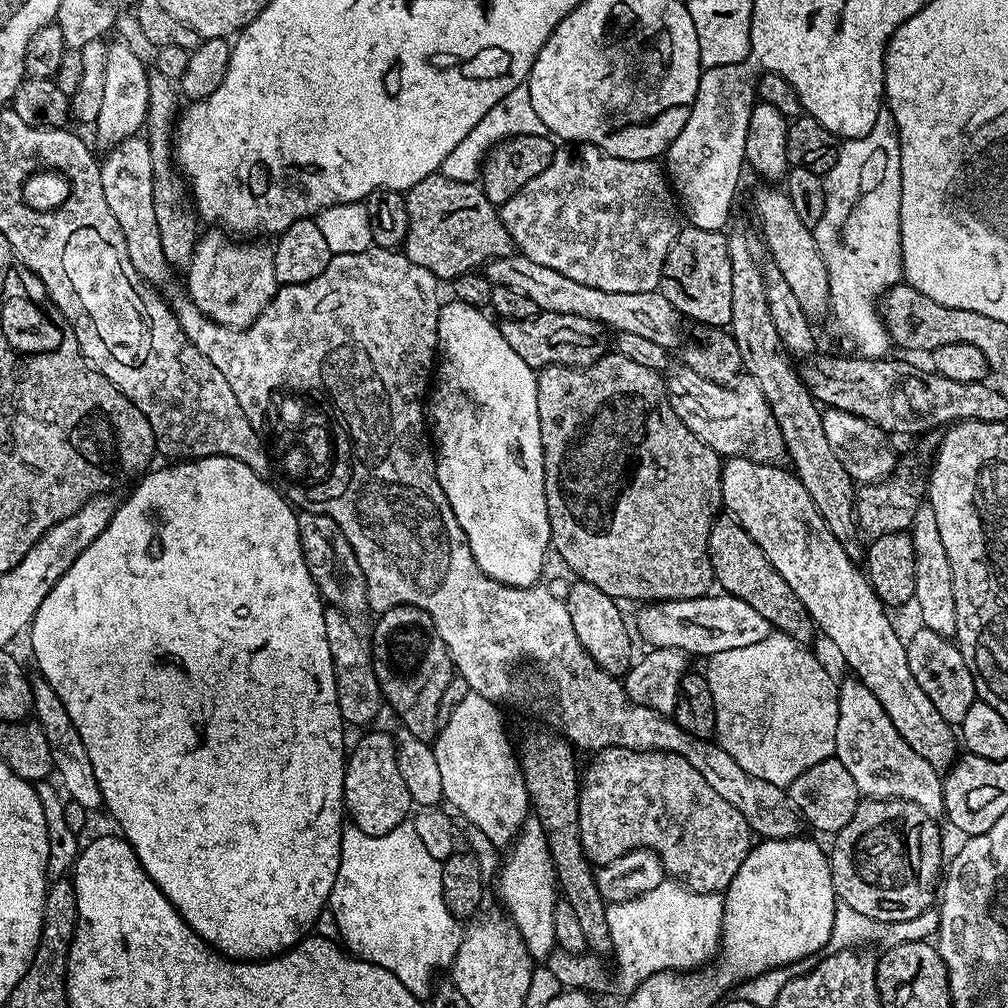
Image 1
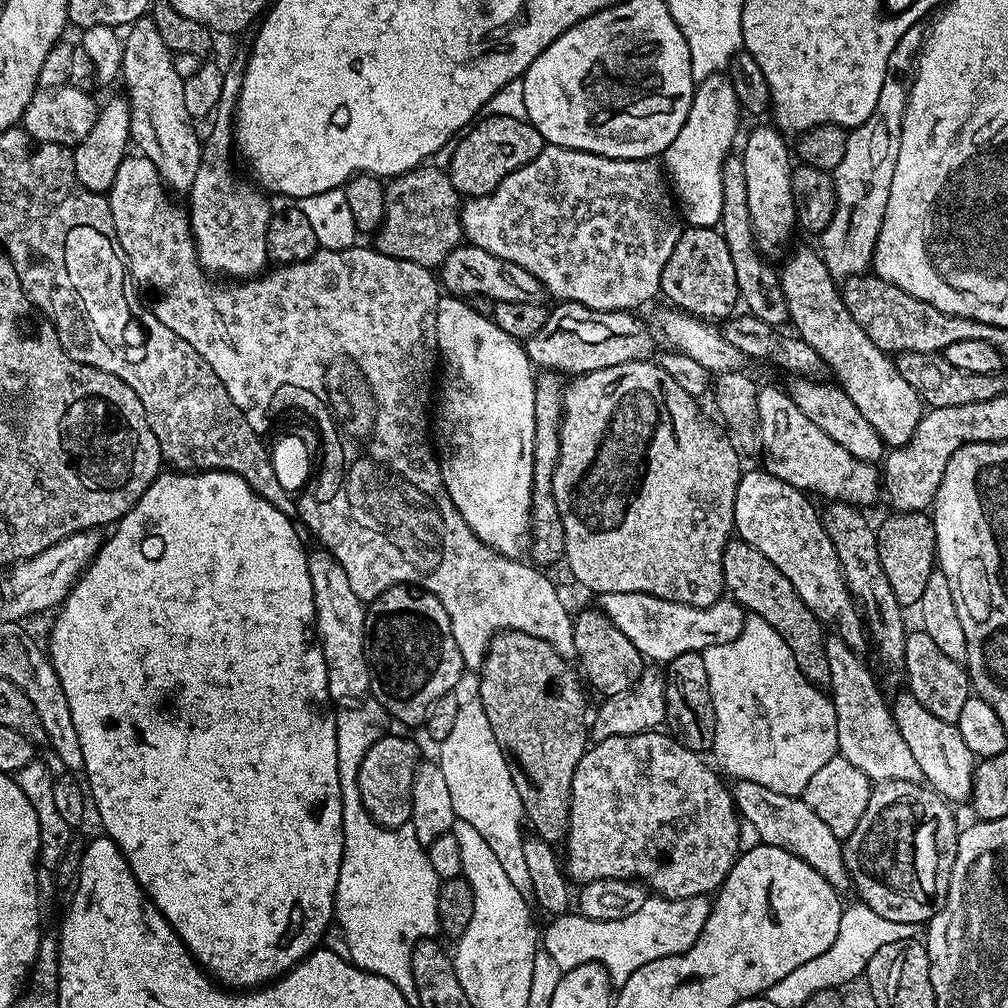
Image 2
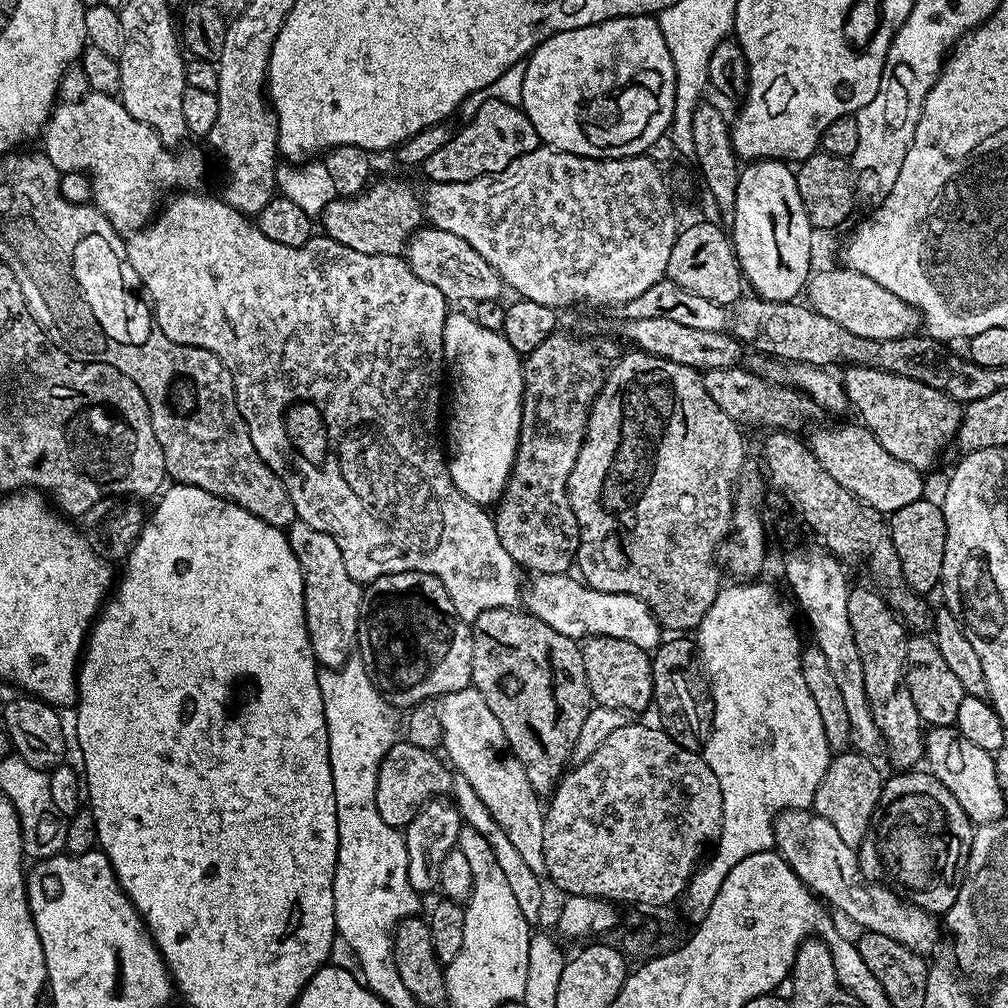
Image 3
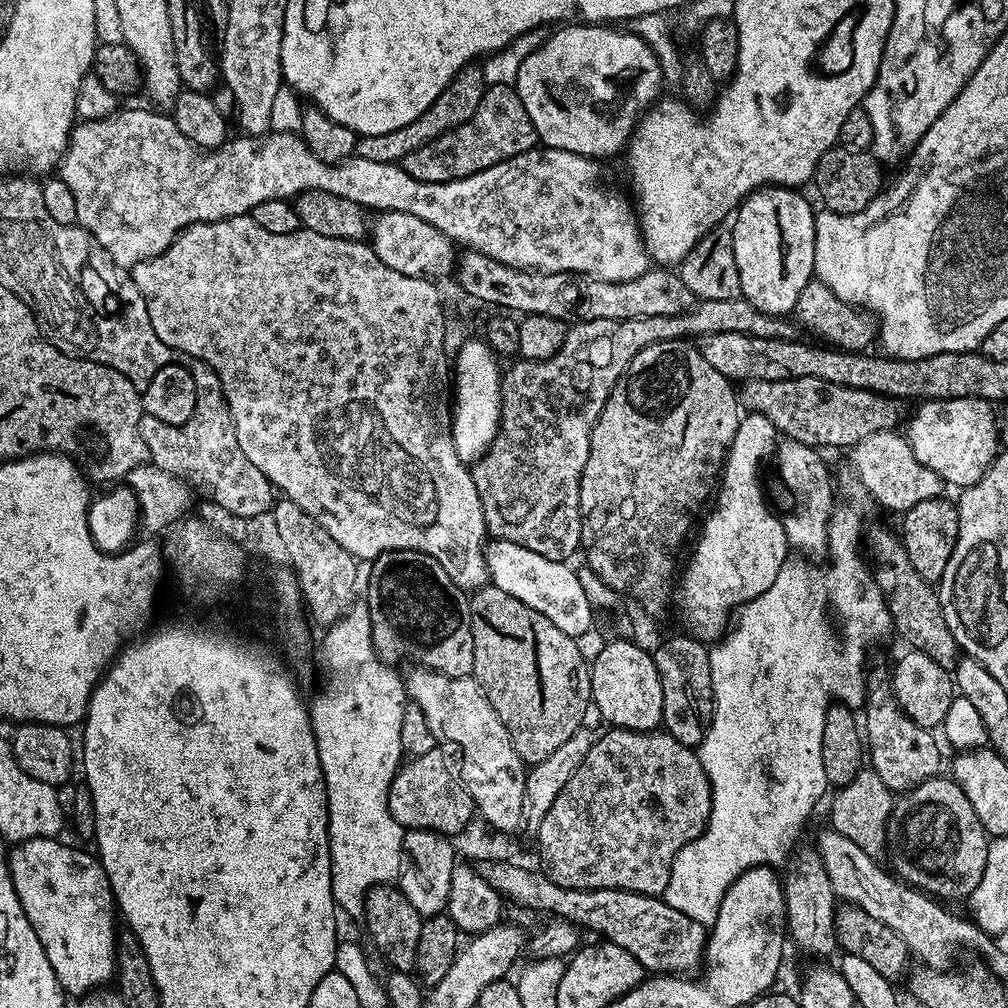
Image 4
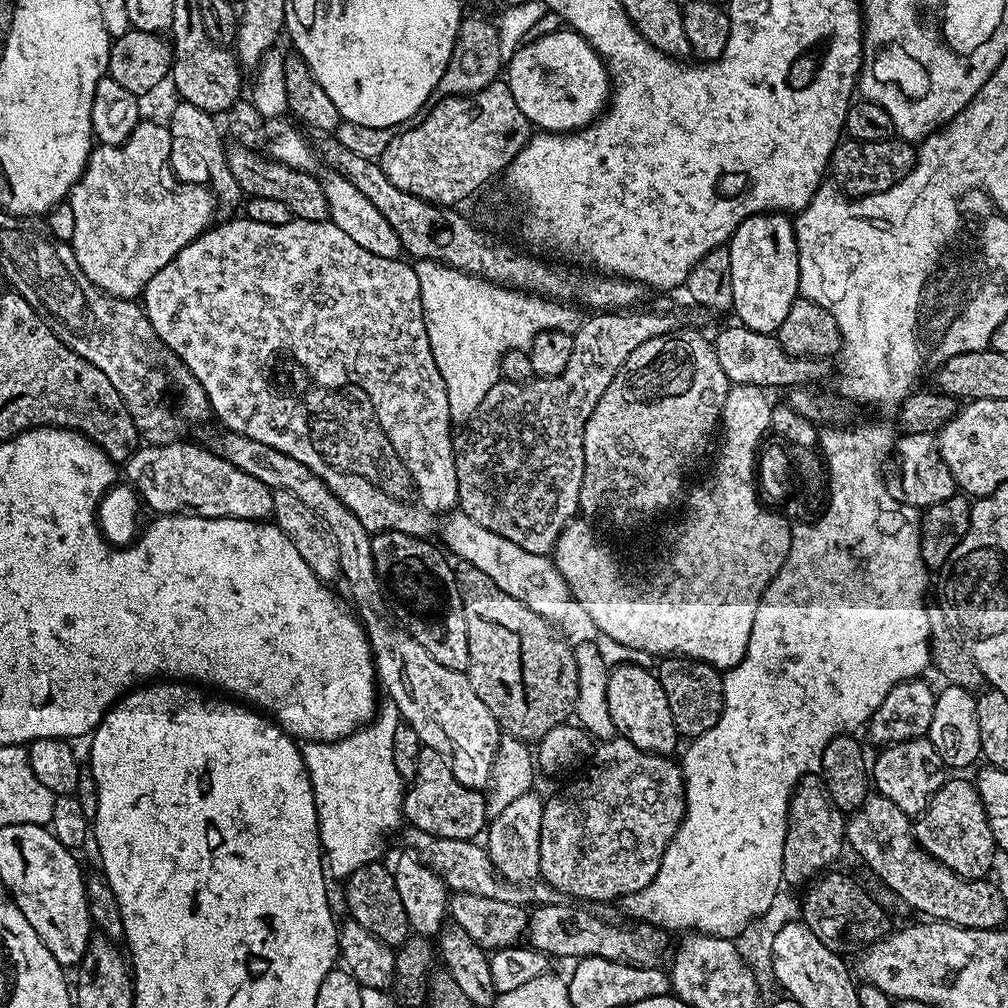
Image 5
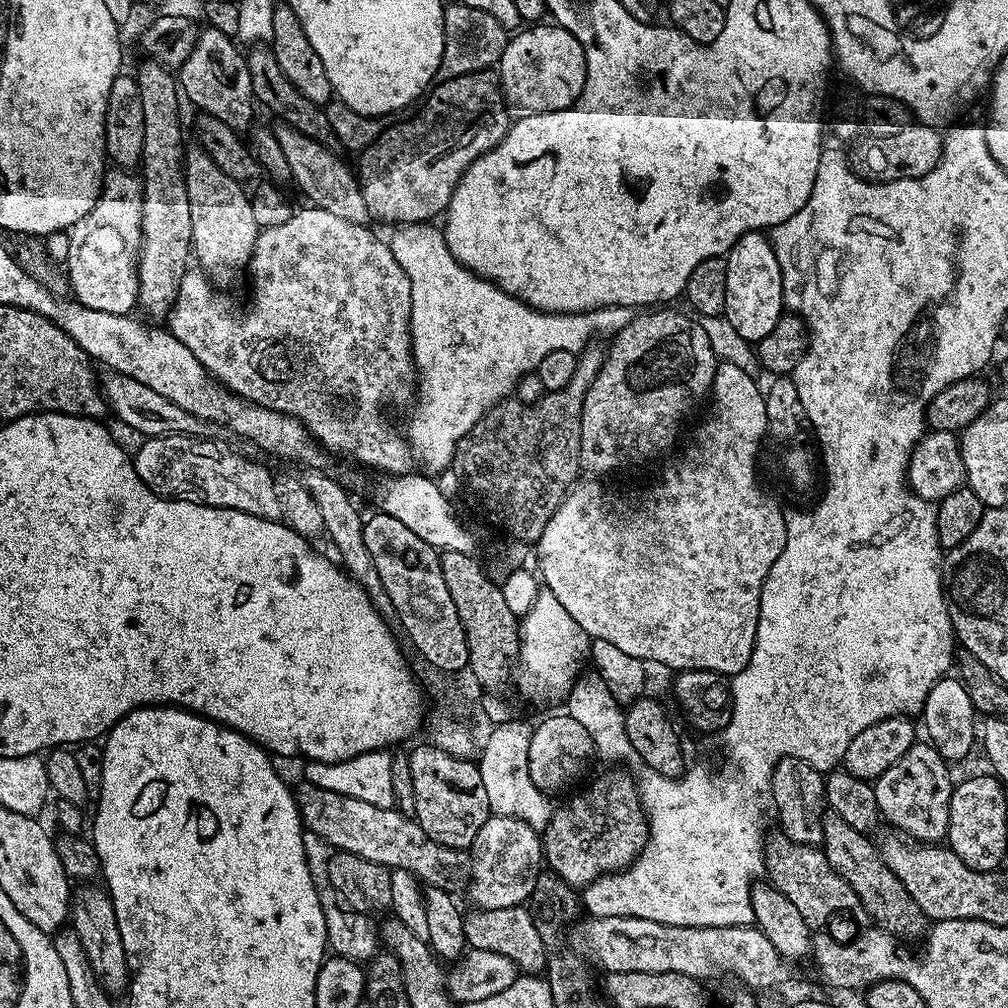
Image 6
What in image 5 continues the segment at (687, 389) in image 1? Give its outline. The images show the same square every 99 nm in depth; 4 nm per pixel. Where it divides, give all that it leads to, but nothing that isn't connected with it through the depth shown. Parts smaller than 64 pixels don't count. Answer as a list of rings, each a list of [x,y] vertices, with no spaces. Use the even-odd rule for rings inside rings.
[[[910,432],[897,439],[886,464],[886,479],[893,498],[921,510],[938,502],[946,502],[946,498],[955,496],[958,492],[954,474],[950,474],[950,466],[946,466],[942,458],[937,437],[931,432]]]

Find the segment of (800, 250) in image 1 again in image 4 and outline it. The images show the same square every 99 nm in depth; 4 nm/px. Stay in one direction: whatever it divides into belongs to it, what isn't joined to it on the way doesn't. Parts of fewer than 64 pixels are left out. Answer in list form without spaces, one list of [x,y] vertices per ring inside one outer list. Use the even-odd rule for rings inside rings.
[[[977,396],[954,398],[953,400],[926,400],[919,405],[920,408],[908,420],[906,439],[908,445],[914,450],[914,458],[922,462],[922,466],[930,466],[934,474],[938,474],[945,485],[963,490],[978,482],[985,470],[992,466],[1001,451],[1002,437],[998,427],[998,412],[989,401],[979,400]]]

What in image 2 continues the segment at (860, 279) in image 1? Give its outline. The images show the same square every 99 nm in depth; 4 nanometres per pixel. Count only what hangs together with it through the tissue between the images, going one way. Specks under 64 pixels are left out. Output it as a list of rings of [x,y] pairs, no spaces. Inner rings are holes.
[[[879,119],[855,125],[848,132],[846,155],[838,162],[834,179],[836,182],[836,209],[830,226],[819,233],[819,251],[824,265],[831,270],[837,281],[849,276],[859,276],[869,271],[876,239],[882,230],[886,214],[886,202],[890,202],[890,190],[894,182],[894,166],[898,166],[900,137],[895,131],[883,128]]]

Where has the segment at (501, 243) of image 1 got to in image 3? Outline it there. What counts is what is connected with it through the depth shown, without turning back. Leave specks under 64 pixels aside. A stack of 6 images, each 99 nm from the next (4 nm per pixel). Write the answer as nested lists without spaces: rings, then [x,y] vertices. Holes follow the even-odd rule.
[[[378,180],[359,196],[330,201],[322,213],[322,232],[334,242],[358,250],[358,254],[400,256],[407,249],[408,239],[425,219],[422,200],[404,180]]]

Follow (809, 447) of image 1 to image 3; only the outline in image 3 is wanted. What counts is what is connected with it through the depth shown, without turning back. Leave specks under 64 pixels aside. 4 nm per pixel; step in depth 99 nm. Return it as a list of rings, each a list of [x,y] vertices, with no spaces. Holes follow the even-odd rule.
[[[875,587],[852,588],[848,609],[850,610],[850,626],[854,630],[854,643],[858,646],[858,654],[862,654],[862,675],[866,681],[866,702],[870,702],[870,714],[874,714],[874,722],[880,731],[881,741],[888,744],[888,756],[892,759],[893,769],[912,770],[926,756],[926,732],[918,714],[918,706],[914,706],[914,698],[910,698],[910,686],[906,686],[906,646],[909,629],[897,616]]]

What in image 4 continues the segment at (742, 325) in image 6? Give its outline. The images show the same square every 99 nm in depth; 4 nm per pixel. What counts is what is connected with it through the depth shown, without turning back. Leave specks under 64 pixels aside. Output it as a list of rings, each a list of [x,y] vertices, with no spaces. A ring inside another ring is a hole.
[[[776,185],[757,188],[740,204],[730,226],[735,262],[739,268],[741,297],[748,300],[760,313],[766,313],[767,316],[785,317],[789,315],[796,307],[802,287],[813,279],[815,273],[813,264],[816,212],[801,194],[802,192],[797,189]]]

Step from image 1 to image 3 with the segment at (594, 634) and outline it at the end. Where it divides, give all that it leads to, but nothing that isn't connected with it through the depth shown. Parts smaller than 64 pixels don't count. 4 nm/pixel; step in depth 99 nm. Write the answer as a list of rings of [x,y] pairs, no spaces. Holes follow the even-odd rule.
[[[604,636],[585,639],[582,644],[582,662],[586,666],[586,682],[597,705],[633,714],[653,703],[652,662],[649,653],[634,646],[634,642],[622,642],[622,638]]]

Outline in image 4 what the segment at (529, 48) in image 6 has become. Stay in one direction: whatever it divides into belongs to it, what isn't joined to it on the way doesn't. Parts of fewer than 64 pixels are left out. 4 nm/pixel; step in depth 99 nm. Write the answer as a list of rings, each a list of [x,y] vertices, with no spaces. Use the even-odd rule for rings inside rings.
[[[587,22],[557,27],[557,32],[553,36],[551,33],[538,50],[522,62],[514,87],[522,98],[522,106],[526,106],[526,114],[530,114],[530,122],[534,122],[534,130],[543,147],[589,158],[612,156],[627,145],[642,113],[661,95],[660,84],[663,85],[665,79],[656,51],[635,31],[619,32],[616,28],[619,27]]]

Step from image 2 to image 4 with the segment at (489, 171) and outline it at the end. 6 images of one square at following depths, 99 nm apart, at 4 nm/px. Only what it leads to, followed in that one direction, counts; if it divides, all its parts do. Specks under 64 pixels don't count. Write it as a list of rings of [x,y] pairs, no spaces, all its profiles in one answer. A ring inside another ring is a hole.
[[[489,84],[485,87],[482,102],[474,118],[470,118],[453,132],[442,134],[434,142],[423,144],[416,152],[405,156],[402,166],[406,174],[422,182],[450,182],[470,174],[478,174],[503,160],[514,158],[537,147],[538,137],[522,98],[510,84]]]

